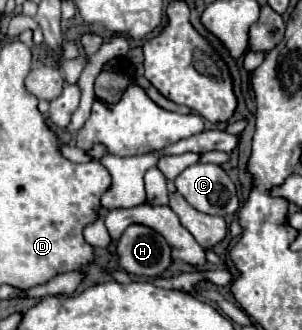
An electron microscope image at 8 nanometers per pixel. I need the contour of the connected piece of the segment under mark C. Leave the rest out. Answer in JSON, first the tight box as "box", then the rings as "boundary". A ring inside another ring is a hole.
{"box":[174,164,240,216],"boundary":[[[192,164],[174,180],[174,184],[198,212],[228,216],[240,208],[236,186],[218,164]]]}

